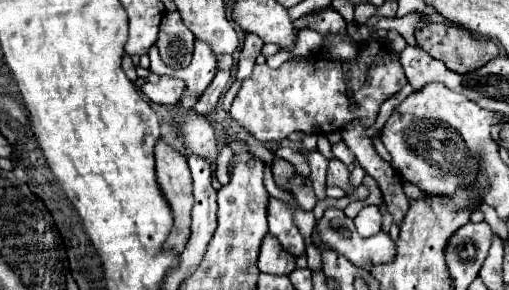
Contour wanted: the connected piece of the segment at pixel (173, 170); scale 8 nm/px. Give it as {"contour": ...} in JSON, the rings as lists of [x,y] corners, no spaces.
{"contour":[[[163,140],[157,142],[155,146],[155,176],[157,176],[157,184],[165,196],[165,200],[169,202],[171,206],[171,212],[173,212],[173,230],[169,234],[169,238],[165,240],[165,248],[171,250],[171,252],[177,252],[181,254],[187,240],[189,240],[189,226],[191,226],[191,208],[193,208],[193,188],[191,188],[191,172],[189,172],[189,166],[187,166],[187,160],[175,152],[169,144],[165,144]]]}

